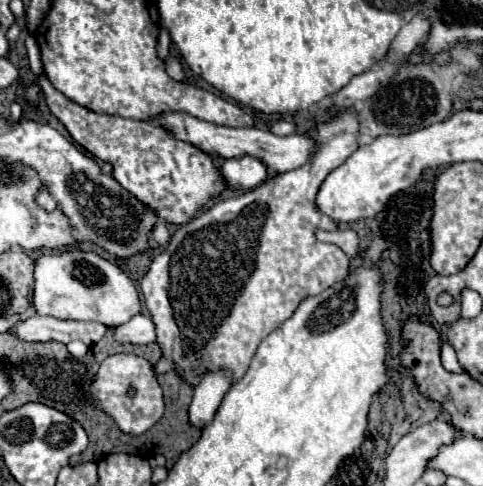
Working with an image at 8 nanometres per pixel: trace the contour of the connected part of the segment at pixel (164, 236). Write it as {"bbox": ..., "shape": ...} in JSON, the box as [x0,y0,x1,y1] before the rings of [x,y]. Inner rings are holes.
{"bbox":[151,222,170,247],"shape":[[[161,222],[157,223],[151,232],[151,237],[153,237],[160,247],[165,247],[170,240],[170,234],[166,224]]]}

